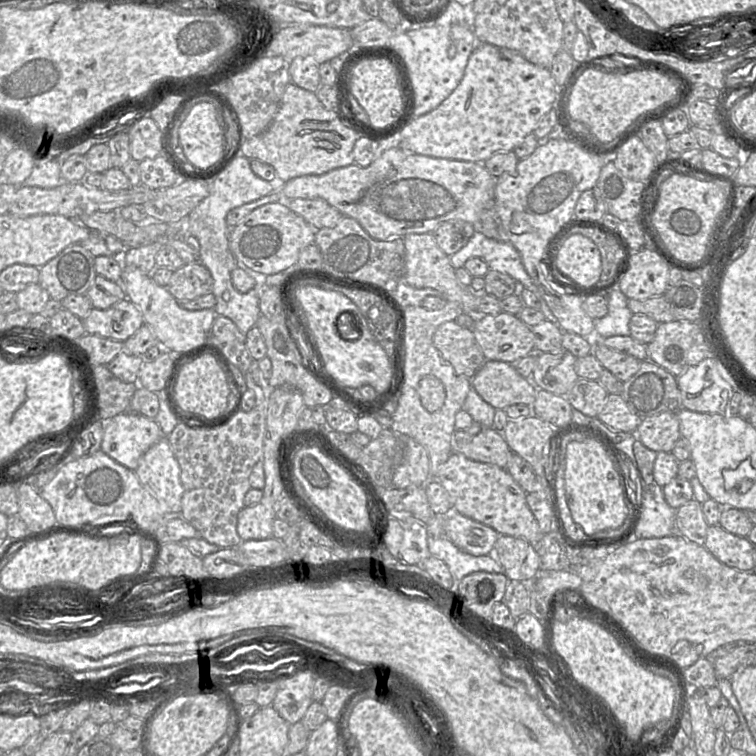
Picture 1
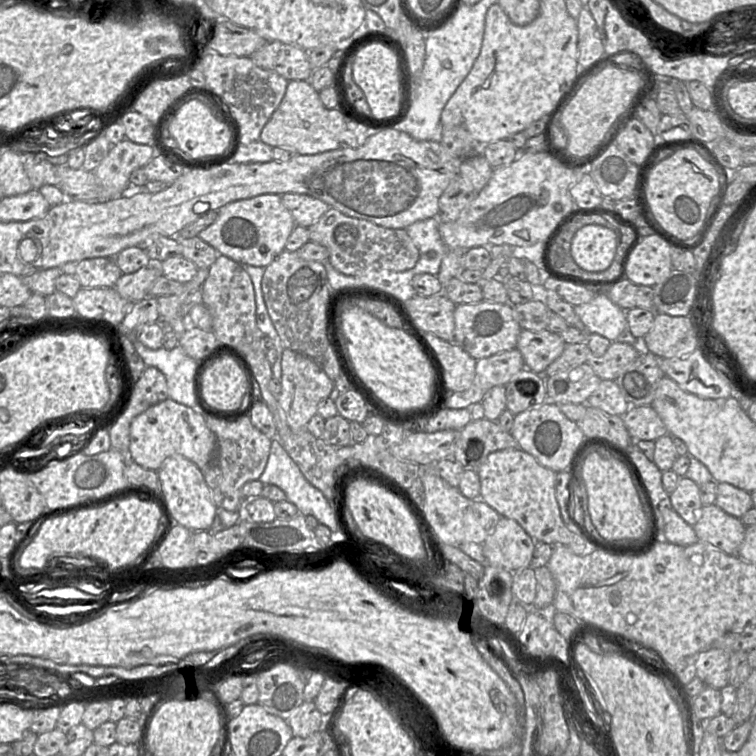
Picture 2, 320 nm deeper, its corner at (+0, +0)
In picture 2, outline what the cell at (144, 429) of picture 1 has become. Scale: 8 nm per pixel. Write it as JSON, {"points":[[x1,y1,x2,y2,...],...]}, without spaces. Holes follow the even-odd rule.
{"points":[[168,398,135,417,130,425,128,458,141,467,158,471,165,459,181,455,205,470,215,458,216,437,207,427,205,415]]}

